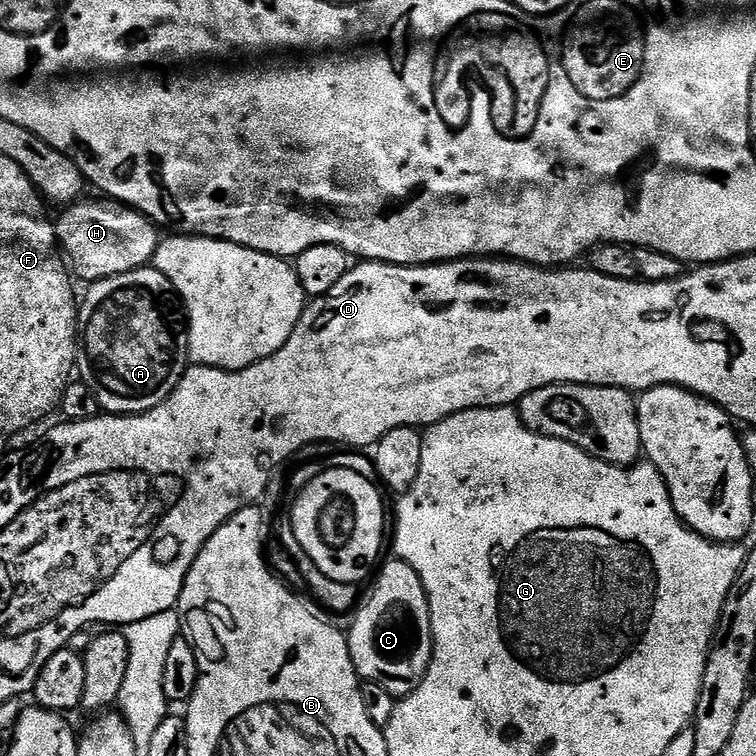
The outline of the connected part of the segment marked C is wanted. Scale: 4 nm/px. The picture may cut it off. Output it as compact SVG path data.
M391 559L379 565L372 589L364 605L362 600L355 609L352 629L347 629L346 635L350 658L361 681L382 686L392 696L403 698L420 685L432 661L432 623L422 578L405 560Z

